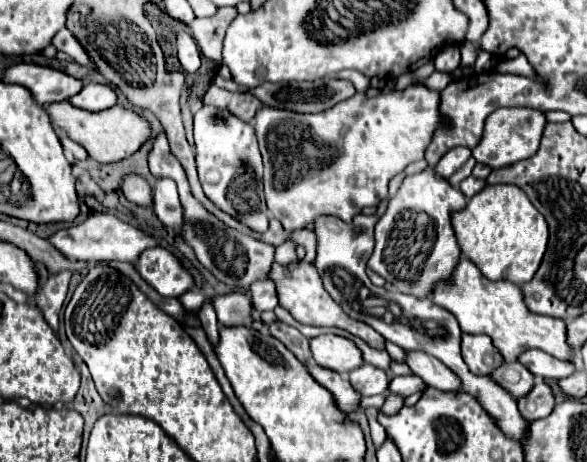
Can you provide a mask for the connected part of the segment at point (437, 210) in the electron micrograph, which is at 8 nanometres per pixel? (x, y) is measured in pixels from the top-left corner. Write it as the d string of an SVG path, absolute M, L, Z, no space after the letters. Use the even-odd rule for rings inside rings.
M431 168L407 176L375 226L375 250L367 266L393 284L395 290L421 300L429 298L433 286L451 280L459 264L461 250L451 228L451 214L465 206L465 196L447 180L435 176Z

